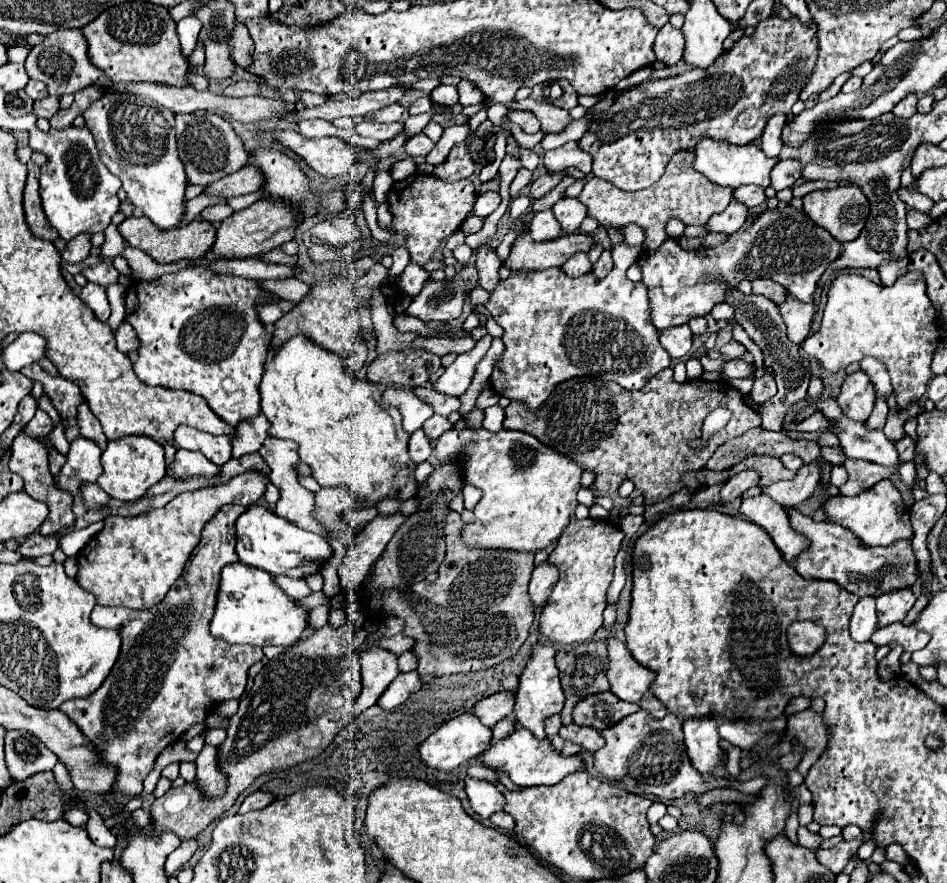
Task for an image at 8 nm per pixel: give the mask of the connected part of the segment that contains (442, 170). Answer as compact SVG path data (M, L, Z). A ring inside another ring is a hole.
M467 140L455 144L447 156L445 162L437 164L433 174L441 176L443 180L459 180L459 178L469 178L475 172L477 164L471 160L471 154L467 150Z

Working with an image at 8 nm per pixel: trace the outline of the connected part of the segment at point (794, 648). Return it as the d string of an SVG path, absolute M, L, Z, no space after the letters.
M811 621L794 622L787 632L791 652L799 656L813 654L825 640L825 632L819 624Z

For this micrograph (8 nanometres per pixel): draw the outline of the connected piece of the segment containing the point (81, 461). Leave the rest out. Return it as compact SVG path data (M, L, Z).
M77 436L71 442L71 450L67 454L67 462L61 470L61 476L55 478L57 486L61 486L63 490L69 490L73 494L75 516L81 516L85 512L85 506L81 504L81 498L79 498L81 482L95 482L99 478L99 474L103 472L99 458L101 458L99 444L93 442L91 438Z

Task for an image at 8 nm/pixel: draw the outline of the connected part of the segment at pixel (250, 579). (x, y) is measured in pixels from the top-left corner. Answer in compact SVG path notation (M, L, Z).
M233 562L221 570L221 582L217 592L215 614L211 618L211 636L229 644L251 644L251 646L291 646L307 628L307 610L295 606L295 600L283 594L265 570Z

